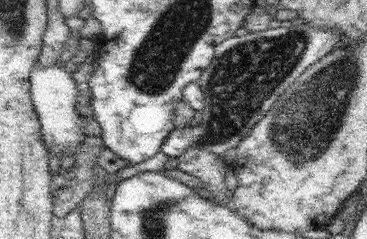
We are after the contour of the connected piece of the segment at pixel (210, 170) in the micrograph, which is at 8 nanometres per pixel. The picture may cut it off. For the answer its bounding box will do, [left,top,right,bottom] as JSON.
[176,146,227,203]

